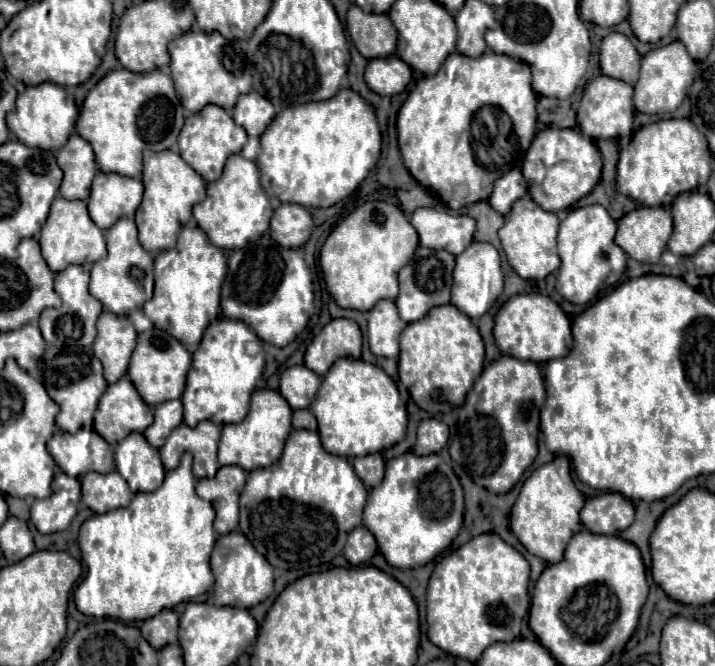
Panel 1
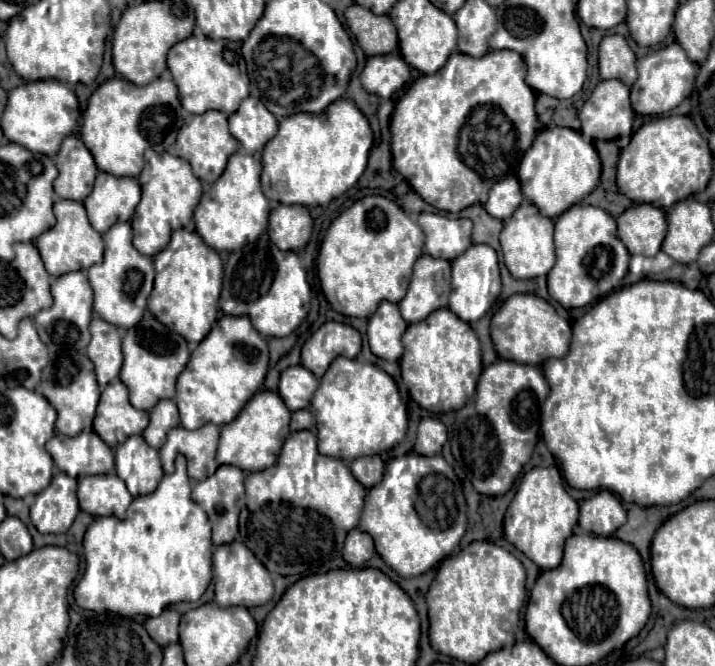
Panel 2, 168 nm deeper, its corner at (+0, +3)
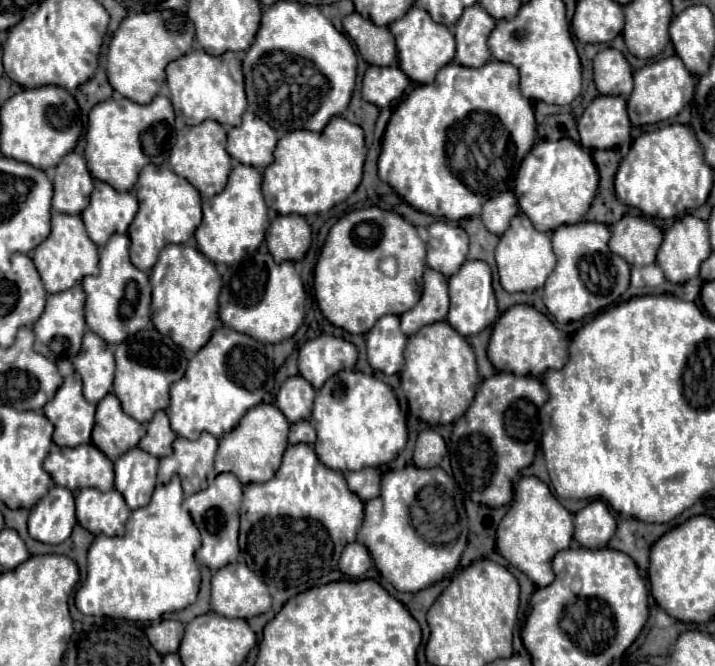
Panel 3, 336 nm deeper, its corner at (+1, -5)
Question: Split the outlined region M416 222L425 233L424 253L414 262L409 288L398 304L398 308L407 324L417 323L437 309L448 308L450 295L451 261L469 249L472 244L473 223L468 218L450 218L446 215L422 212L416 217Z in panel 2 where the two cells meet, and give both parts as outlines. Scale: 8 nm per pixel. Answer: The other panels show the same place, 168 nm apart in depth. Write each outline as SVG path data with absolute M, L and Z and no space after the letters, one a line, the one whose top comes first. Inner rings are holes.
M422 212L416 217L416 222L425 233L424 253L431 257L445 258L451 262L472 244L473 223L468 218Z
M427 253L417 258L405 298L398 304L407 324L425 320L437 309L448 308L450 270L451 262L445 258L431 257Z

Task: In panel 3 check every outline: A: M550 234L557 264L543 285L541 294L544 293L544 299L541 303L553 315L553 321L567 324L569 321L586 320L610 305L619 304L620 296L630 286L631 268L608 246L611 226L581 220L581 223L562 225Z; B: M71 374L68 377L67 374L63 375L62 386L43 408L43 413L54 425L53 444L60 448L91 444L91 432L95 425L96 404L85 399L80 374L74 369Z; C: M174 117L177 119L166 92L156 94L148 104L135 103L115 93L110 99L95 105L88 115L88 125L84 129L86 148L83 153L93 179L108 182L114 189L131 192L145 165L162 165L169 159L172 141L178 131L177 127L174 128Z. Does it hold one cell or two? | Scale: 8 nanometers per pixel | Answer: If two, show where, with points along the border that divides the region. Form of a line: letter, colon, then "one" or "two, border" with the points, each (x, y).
A: one
B: one
C: one

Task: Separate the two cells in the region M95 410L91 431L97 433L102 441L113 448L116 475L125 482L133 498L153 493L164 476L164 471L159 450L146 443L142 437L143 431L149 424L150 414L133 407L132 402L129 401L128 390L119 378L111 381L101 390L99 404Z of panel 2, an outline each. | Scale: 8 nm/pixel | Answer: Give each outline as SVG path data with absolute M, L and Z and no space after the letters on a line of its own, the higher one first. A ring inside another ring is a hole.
M119 378L101 390L95 410L91 431L112 448L133 435L142 435L149 424L150 414L133 407L128 390Z
M133 435L125 442L115 446L113 451L116 475L125 482L127 490L131 493L132 497L153 493L164 476L159 450L146 443L142 435Z

